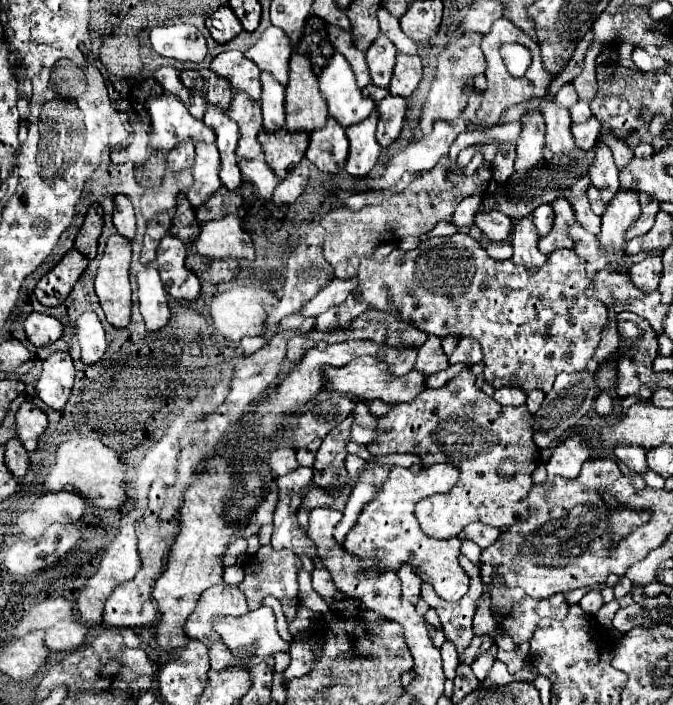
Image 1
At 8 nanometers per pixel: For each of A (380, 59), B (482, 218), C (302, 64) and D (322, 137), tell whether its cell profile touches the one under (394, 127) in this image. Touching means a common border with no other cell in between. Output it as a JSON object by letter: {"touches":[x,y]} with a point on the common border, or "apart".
{"A":{"touches":[378,85]},"B":"apart","C":"apart","D":"apart"}

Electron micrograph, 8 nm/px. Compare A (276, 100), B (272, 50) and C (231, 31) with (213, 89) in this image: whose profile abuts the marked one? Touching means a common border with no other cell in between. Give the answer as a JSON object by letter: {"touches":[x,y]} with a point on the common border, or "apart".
{"A":"apart","B":"apart","C":"apart"}

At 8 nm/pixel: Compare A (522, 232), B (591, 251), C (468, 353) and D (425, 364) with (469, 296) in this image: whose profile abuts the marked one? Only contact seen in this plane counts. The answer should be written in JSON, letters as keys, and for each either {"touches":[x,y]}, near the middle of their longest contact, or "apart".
{"A":{"touches":[530,268]},"B":{"touches":[582,259]},"C":{"touches":[477,344]},"D":{"touches":[434,336]}}

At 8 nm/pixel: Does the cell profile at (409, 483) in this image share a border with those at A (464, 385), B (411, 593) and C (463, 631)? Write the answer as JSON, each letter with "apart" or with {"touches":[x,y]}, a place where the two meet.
{"A":{"touches":[436,494]},"B":{"touches":[412,569]},"C":{"touches":[443,597]}}

